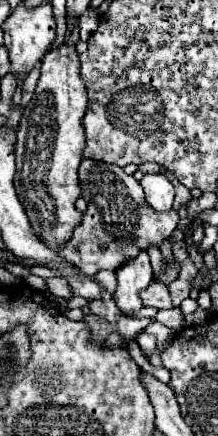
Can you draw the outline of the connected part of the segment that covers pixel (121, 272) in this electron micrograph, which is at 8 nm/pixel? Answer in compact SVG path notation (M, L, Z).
M142 252L142 256L138 256L138 260L130 260L126 268L118 268L116 278L118 278L118 288L114 292L114 302L120 308L120 312L128 316L130 312L142 310L144 304L138 294L140 290L148 288L152 282L152 268L148 254Z

